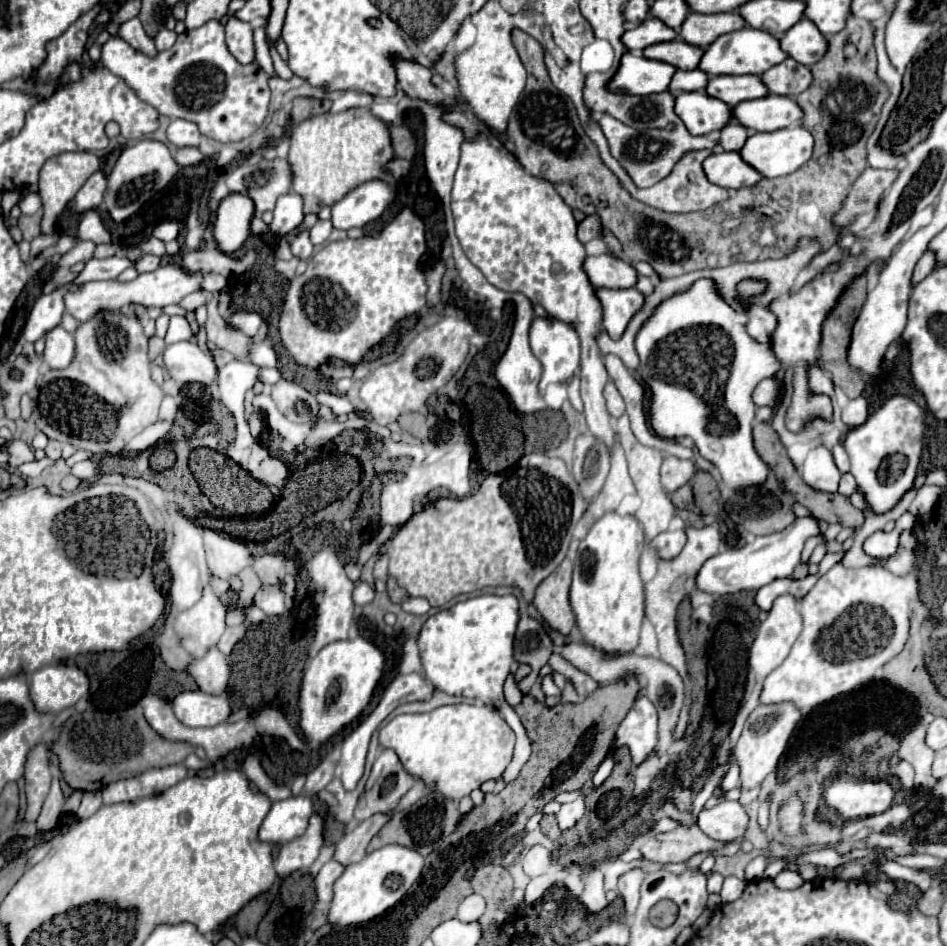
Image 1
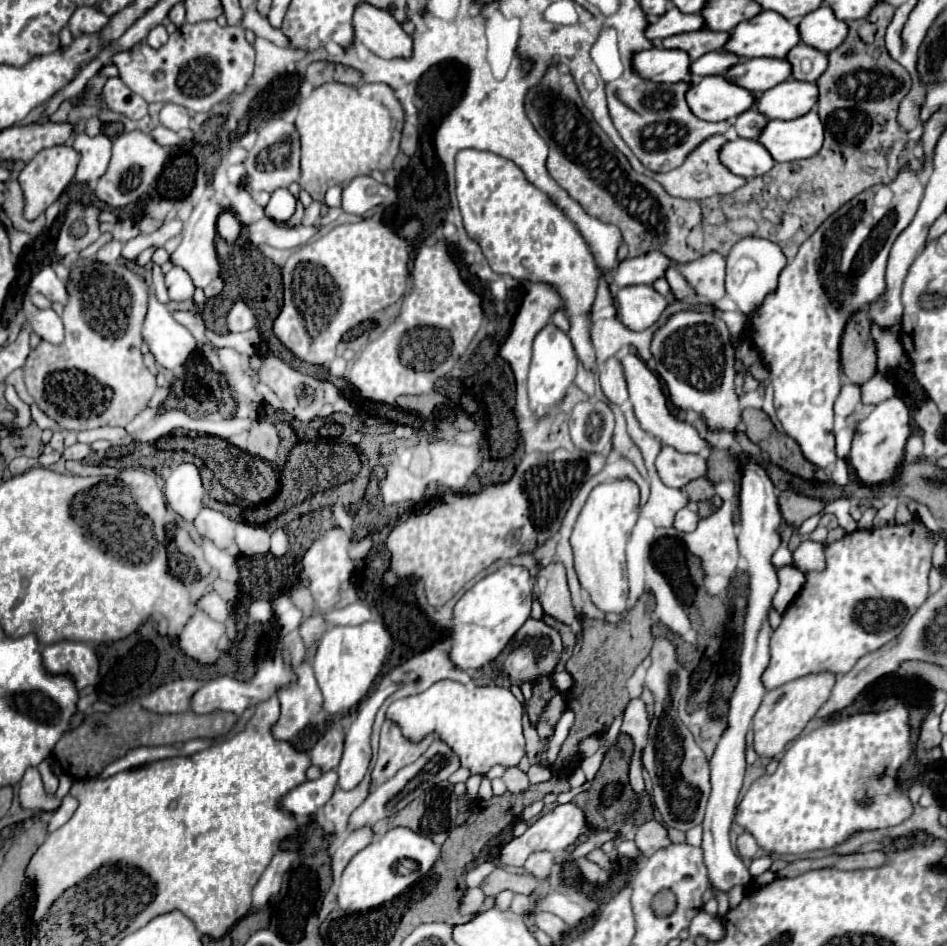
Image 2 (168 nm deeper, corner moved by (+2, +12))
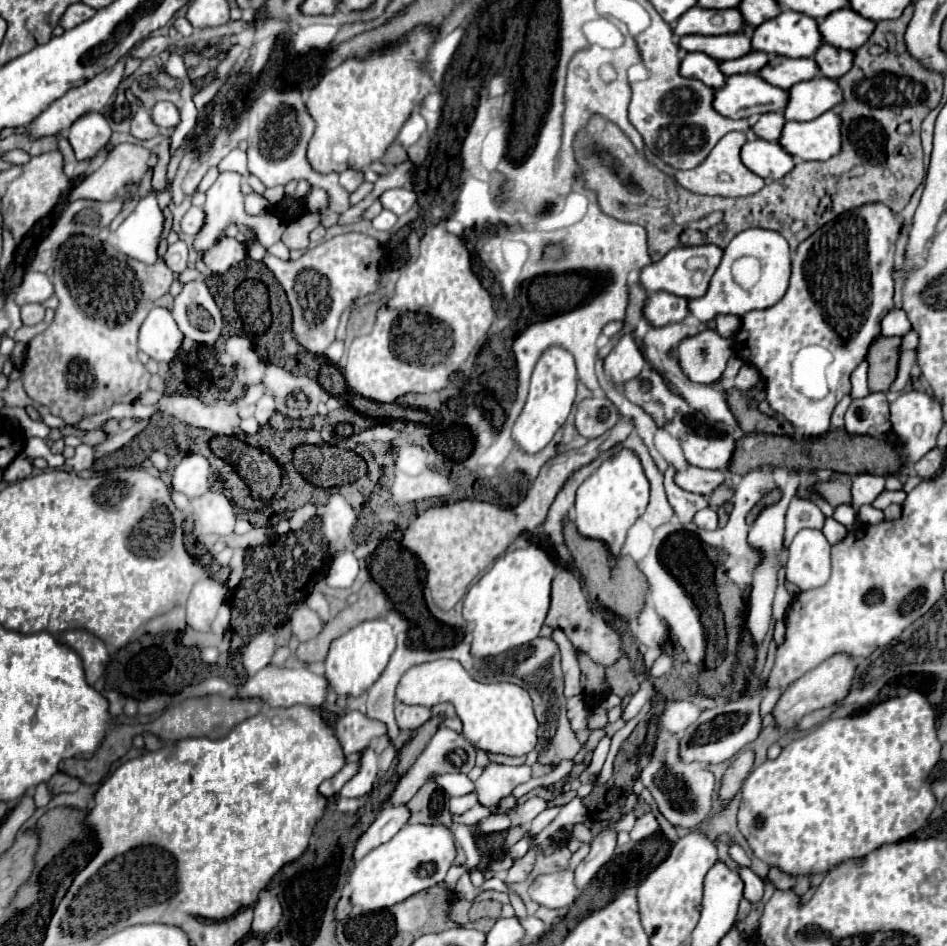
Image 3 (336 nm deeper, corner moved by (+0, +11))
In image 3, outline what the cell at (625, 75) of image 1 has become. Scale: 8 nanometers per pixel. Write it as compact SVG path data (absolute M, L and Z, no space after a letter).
M687 53L681 59L681 77L701 79L711 89L721 89L725 85L725 75L719 71L719 61L705 53Z

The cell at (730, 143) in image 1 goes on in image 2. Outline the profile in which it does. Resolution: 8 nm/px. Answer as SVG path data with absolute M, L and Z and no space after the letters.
M751 108L751 110L743 112L741 116L737 116L737 122L733 126L741 138L759 138L759 134L767 122L769 120L757 108Z

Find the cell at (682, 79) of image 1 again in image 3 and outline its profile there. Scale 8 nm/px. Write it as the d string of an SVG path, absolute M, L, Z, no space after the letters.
M749 51L749 55L743 55L741 59L729 59L721 61L721 73L723 75L735 75L735 73L757 73L767 63L767 55L761 55L759 51Z

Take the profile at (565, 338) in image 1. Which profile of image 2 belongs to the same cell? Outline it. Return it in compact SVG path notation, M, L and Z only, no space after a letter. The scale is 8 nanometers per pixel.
M549 324L537 334L537 338L533 342L533 360L531 360L529 380L527 380L529 408L533 410L533 414L537 412L537 408L551 410L565 398L567 388L573 384L573 378L577 374L577 362L579 360L577 360L577 354L573 350L569 336L565 332L561 332L557 326Z

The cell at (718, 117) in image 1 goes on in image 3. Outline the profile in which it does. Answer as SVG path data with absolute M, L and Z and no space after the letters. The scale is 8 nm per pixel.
M755 73L729 75L725 87L713 93L713 109L729 119L783 111L785 103L787 91L769 85Z

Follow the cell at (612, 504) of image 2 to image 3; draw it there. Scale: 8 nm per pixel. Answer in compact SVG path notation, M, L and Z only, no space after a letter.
M619 449L605 461L579 489L575 499L575 527L585 539L603 541L611 557L621 555L627 531L643 515L649 499L649 481L641 469L637 455L629 449Z

